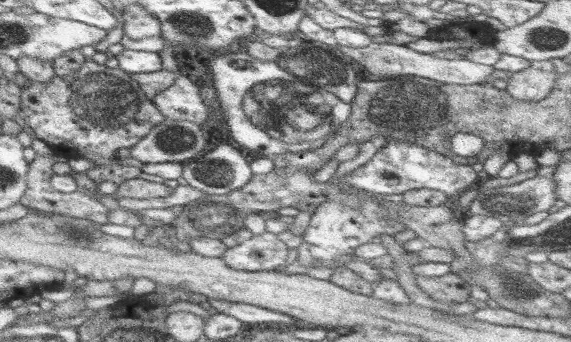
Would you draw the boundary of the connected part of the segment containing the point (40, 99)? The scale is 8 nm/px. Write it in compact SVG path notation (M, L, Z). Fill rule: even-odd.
M91 60L84 61L78 71L67 76L53 77L48 83L32 83L26 81L20 88L20 107L17 120L29 127L35 133L35 138L46 143L55 153L62 153L66 157L84 157L93 163L93 169L85 172L87 178L95 182L95 186L103 181L109 181L119 186L125 181L138 178L140 171L135 167L121 165L115 156L115 151L121 147L131 147L155 125L164 121L161 113L152 105L151 101L140 91L130 75L118 68L108 69L105 65L97 65Z

